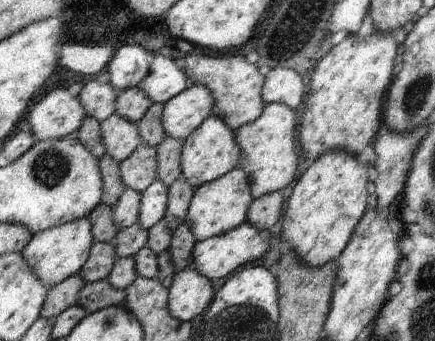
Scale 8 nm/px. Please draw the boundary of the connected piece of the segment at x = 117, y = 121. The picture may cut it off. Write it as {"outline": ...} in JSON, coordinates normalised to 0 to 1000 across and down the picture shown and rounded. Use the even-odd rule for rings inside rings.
{"outline":[[[264,331],[230,364],[230,396],[244,452],[271,478],[287,469],[326,419],[313,361]]]}

